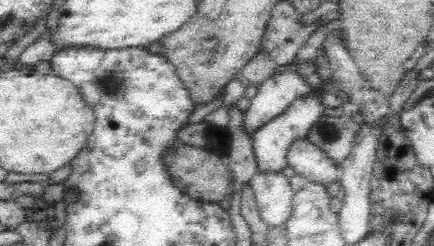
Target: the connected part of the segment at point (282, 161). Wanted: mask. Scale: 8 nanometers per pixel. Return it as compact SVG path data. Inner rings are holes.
M313 97L300 99L294 105L290 105L284 113L273 117L270 121L264 123L264 125L250 132L251 152L257 174L280 172L287 165L285 147L288 145L288 142L296 136L306 136L307 129L322 115L324 107L324 105L320 105Z

